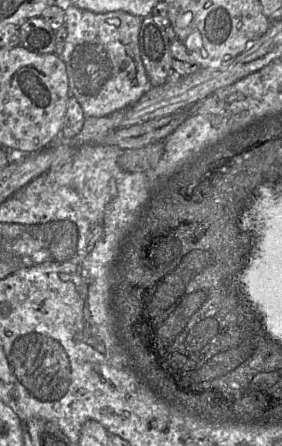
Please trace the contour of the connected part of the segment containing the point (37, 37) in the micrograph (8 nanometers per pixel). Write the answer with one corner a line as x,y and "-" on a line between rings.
41,18
28,19
19,27
21,47
39,54
55,52
55,31

